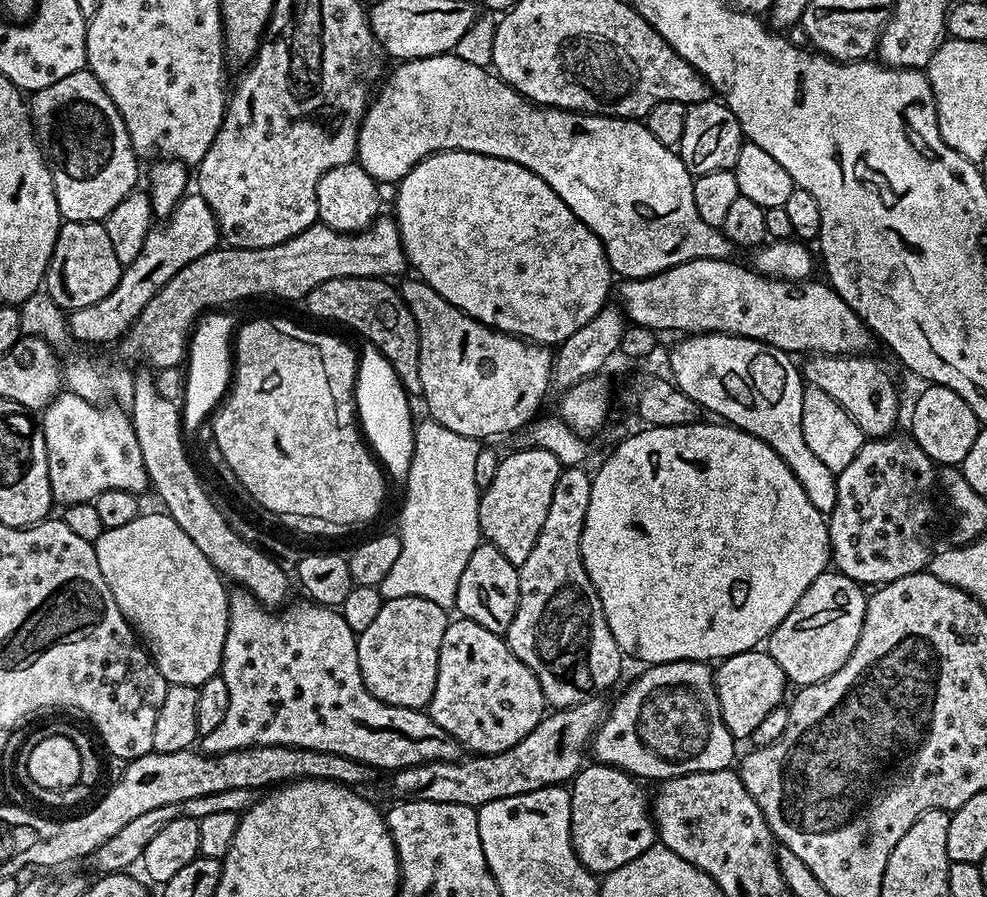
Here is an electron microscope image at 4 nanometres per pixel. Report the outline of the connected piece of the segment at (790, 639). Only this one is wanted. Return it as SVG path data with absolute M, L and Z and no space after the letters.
M826 570L821 576L814 578L814 582L810 582L806 594L798 598L794 610L790 610L790 614L786 614L786 618L782 618L780 625L772 631L766 641L766 651L774 658L774 662L778 662L778 666L782 666L785 676L793 685L822 682L830 674L834 674L844 664L844 660L850 658L854 646L858 646L858 634L867 605L868 596L861 585L855 584L841 572Z

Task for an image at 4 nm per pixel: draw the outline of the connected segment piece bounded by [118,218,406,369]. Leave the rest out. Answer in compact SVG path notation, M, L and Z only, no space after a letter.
M377 218L369 228L360 232L339 232L328 228L322 223L311 224L302 234L282 242L278 246L265 248L233 248L231 246L218 246L210 254L202 254L202 258L194 258L150 302L146 302L146 310L133 322L127 336L119 341L118 349L124 356L132 360L145 360L152 364L153 369L180 368L185 363L186 353L189 350L190 333L194 325L205 313L223 309L223 304L232 304L235 300L248 300L251 296L277 296L280 300L303 301L318 286L334 278L393 278L406 268L406 257L400 231L395 219Z

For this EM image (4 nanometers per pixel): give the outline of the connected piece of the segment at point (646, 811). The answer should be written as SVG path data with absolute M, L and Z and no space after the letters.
M599 762L589 763L580 769L570 781L570 834L574 854L578 854L578 862L586 866L586 870L597 874L607 874L618 870L618 866L626 866L626 862L634 862L638 854L650 850L658 840L656 825L650 815L650 800L642 789L641 781L633 778L620 768L612 768Z

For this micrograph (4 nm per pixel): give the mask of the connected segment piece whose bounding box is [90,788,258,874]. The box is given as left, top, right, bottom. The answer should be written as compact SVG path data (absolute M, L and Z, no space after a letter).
M243 788L242 790L222 790L218 794L202 794L202 798L190 798L181 804L158 806L158 810L149 810L147 814L141 814L138 818L134 818L134 822L122 826L122 830L118 830L118 834L114 834L114 838L102 842L102 846L98 846L92 852L90 863L97 868L97 873L100 874L131 869L131 864L135 860L137 863L143 857L146 846L150 846L154 834L158 834L158 830L162 830L162 826L174 822L178 817L185 816L191 820L200 821L202 818L206 818L206 814L215 814L222 810L243 814L251 804L256 803L257 799L257 793L253 789Z

